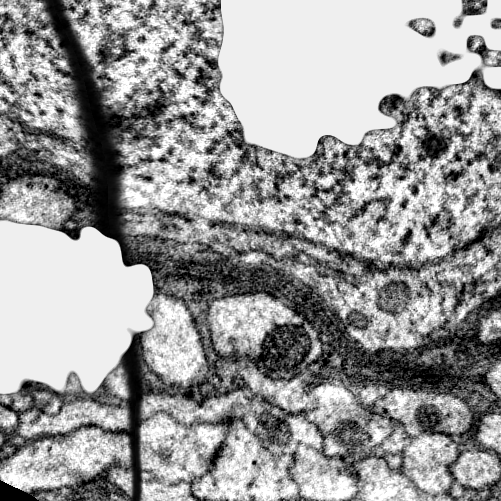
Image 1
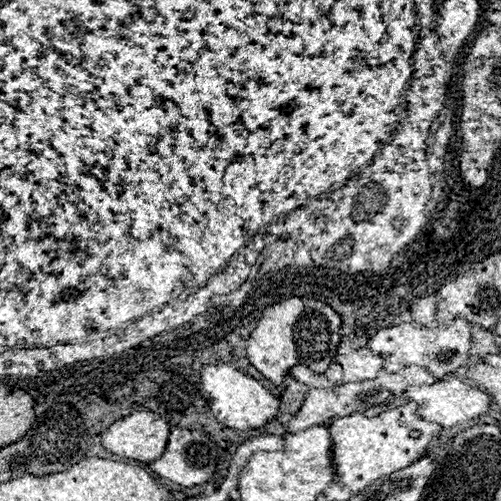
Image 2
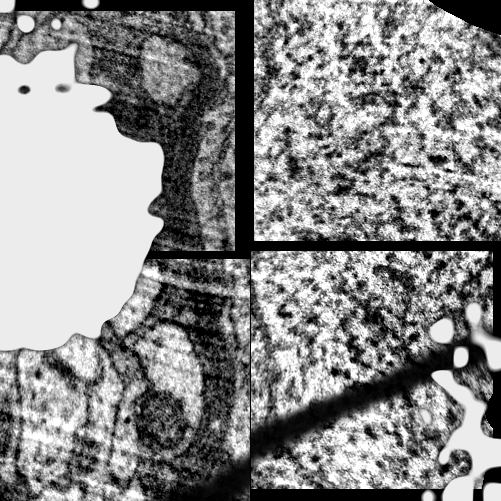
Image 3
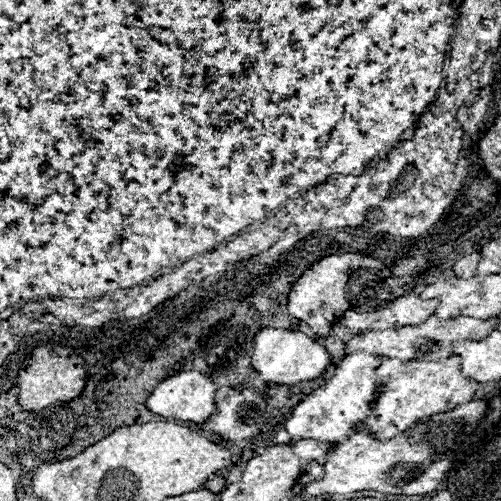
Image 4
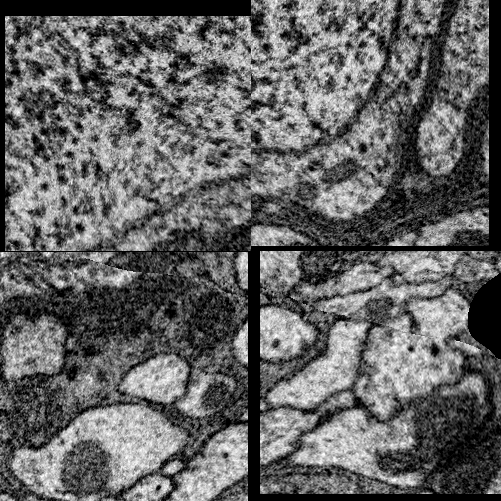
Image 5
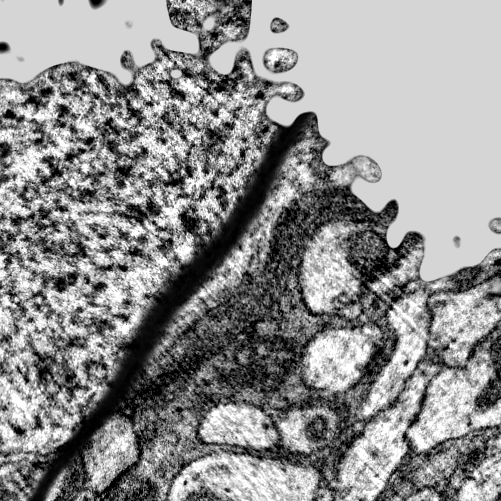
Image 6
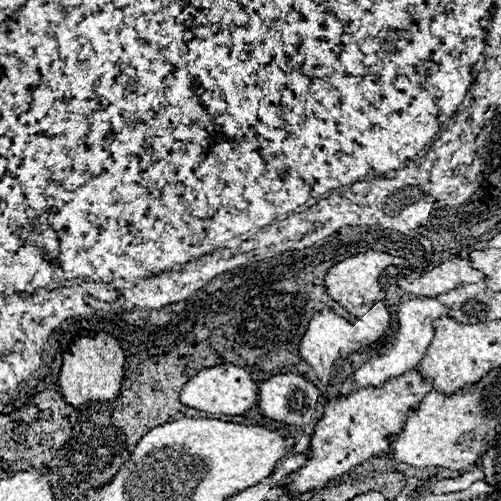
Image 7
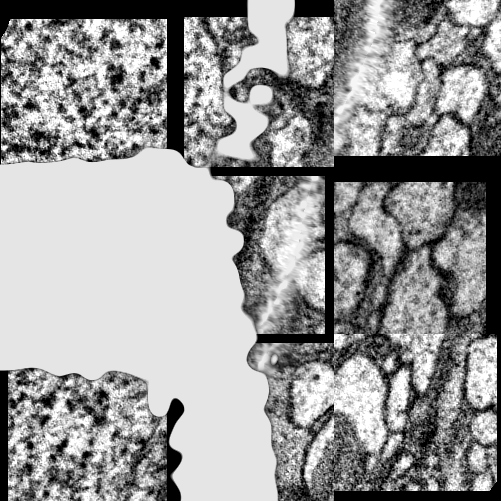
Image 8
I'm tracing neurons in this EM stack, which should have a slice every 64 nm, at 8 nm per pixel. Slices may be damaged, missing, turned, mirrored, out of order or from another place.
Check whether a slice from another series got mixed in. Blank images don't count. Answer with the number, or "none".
none

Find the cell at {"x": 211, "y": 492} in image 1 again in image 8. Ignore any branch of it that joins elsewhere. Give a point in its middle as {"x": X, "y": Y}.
{"x": 423, "y": 204}

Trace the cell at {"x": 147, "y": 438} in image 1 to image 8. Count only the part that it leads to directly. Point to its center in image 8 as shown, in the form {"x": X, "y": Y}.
{"x": 371, "y": 222}

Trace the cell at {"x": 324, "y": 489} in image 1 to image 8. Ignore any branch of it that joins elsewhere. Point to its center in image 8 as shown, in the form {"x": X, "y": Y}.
{"x": 465, "y": 89}

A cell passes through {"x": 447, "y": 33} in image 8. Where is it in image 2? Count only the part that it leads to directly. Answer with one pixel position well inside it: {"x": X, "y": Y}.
{"x": 483, "y": 342}

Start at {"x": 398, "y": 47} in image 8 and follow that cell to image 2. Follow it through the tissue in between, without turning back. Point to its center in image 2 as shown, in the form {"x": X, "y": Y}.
{"x": 441, "y": 349}

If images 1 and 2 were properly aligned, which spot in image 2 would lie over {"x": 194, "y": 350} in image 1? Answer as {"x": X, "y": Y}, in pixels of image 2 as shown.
{"x": 253, "y": 388}

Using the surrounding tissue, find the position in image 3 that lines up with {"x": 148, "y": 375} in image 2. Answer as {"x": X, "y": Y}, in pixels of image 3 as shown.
{"x": 163, "y": 209}

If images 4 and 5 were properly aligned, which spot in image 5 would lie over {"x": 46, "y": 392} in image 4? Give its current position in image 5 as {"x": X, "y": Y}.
{"x": 22, "y": 362}

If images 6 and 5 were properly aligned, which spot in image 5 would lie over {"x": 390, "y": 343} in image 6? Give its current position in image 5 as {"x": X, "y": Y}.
{"x": 329, "y": 351}

